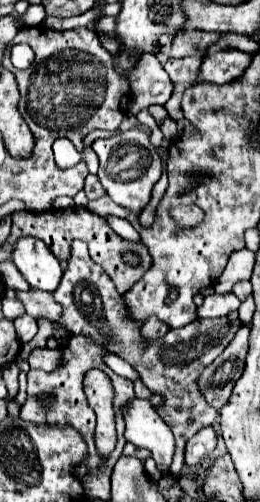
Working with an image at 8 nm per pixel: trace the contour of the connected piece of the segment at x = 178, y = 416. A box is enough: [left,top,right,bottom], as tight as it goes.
[21,240,243,474]

